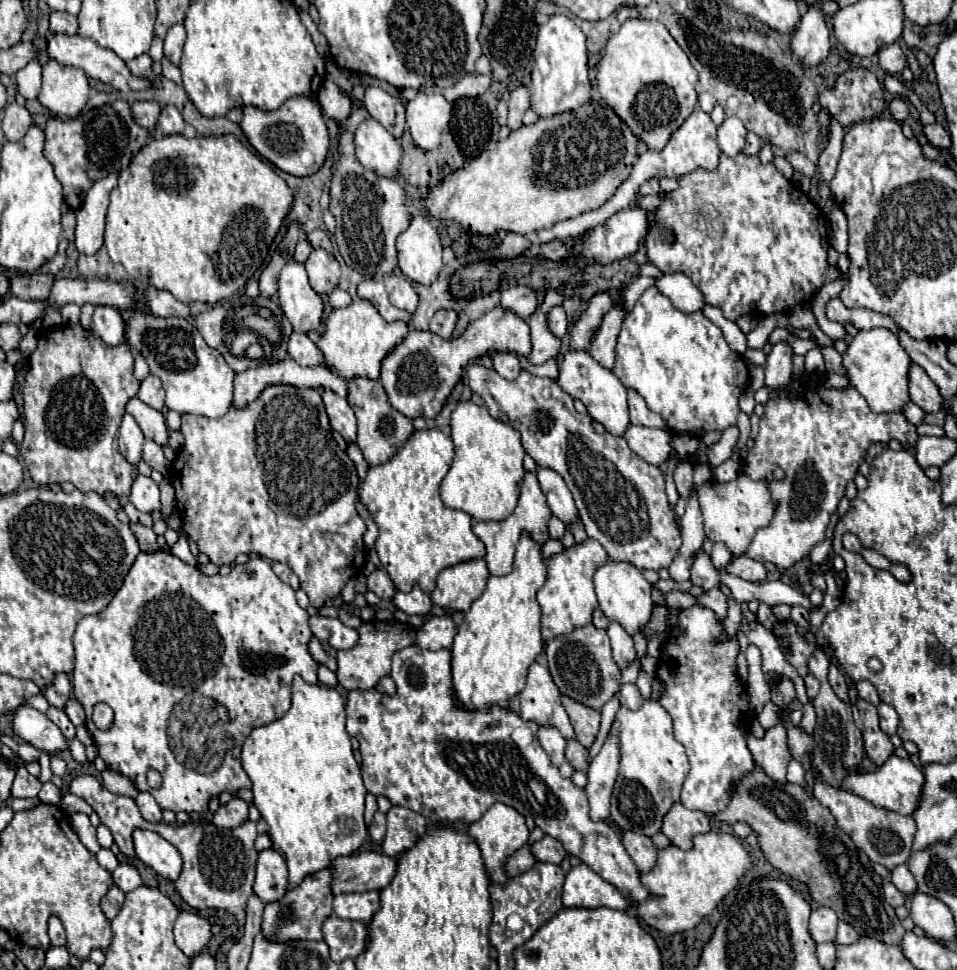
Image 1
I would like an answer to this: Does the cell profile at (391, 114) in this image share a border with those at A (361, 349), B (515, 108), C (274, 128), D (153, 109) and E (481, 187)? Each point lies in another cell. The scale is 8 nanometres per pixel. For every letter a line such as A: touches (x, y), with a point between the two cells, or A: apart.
A: apart
B: apart
C: apart
D: apart
E: apart

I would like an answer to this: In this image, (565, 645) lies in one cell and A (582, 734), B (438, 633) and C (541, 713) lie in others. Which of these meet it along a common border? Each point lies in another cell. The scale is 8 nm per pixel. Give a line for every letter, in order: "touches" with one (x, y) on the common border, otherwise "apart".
A: touches (579, 702)
B: apart
C: touches (551, 677)

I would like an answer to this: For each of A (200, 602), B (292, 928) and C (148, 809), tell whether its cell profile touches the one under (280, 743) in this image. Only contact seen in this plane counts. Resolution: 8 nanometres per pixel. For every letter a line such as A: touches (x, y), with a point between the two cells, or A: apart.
A: touches (271, 722)
B: touches (306, 876)
C: apart

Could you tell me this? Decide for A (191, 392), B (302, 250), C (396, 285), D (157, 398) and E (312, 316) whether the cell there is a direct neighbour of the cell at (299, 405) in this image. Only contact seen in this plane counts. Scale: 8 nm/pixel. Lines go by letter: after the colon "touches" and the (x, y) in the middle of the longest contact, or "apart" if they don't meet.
A: touches (207, 416)
B: apart
C: apart
D: apart
E: apart

